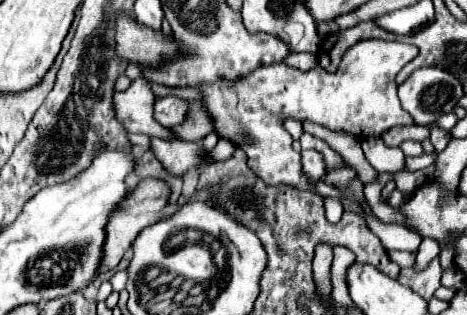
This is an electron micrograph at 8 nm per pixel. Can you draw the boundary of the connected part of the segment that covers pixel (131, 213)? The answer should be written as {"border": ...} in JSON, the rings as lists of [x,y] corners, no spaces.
{"border":[[[143,179],[121,203],[119,209],[115,209],[115,213],[111,215],[111,221],[107,223],[107,241],[103,243],[103,261],[99,263],[99,275],[107,273],[111,269],[115,269],[119,265],[119,261],[123,259],[125,251],[131,249],[135,237],[141,233],[141,229],[157,223],[163,215],[163,209],[167,205],[167,197],[169,197],[169,187],[163,181],[157,179]]]}

